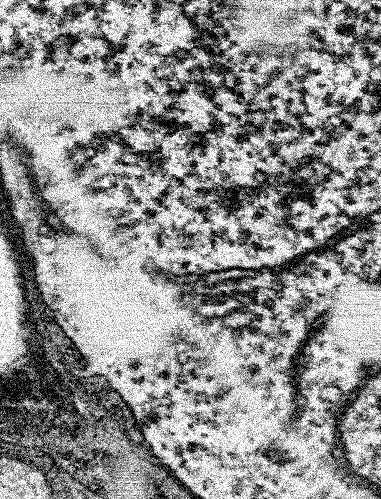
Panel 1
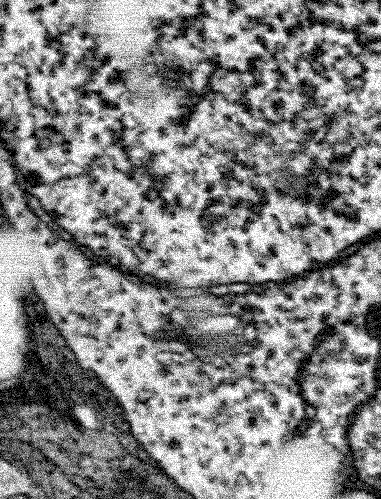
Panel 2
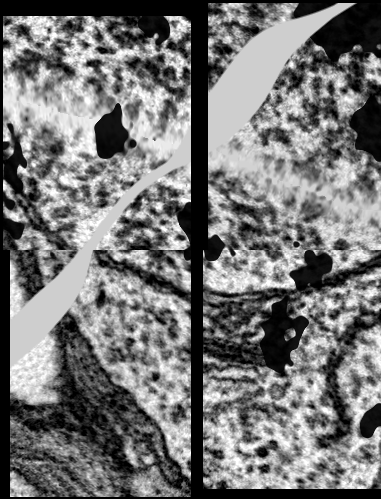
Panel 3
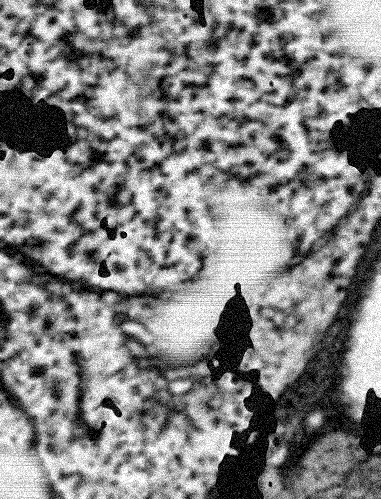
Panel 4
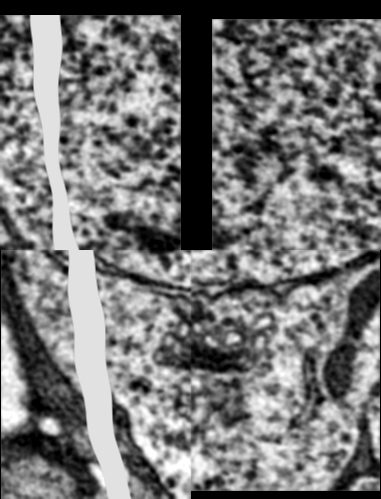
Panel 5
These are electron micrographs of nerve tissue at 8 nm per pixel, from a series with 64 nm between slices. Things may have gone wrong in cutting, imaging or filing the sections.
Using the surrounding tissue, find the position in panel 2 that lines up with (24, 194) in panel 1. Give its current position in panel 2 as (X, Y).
(16, 185)

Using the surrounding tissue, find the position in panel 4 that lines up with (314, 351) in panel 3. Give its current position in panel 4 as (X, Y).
(96, 350)

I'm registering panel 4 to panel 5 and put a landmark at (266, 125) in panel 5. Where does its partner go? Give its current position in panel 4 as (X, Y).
(148, 109)

